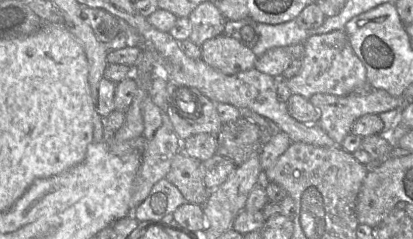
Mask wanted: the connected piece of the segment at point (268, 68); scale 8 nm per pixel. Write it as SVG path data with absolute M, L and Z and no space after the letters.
M304 43L272 48L257 58L254 68L274 78L281 78L290 62L294 59L302 60L303 55Z

